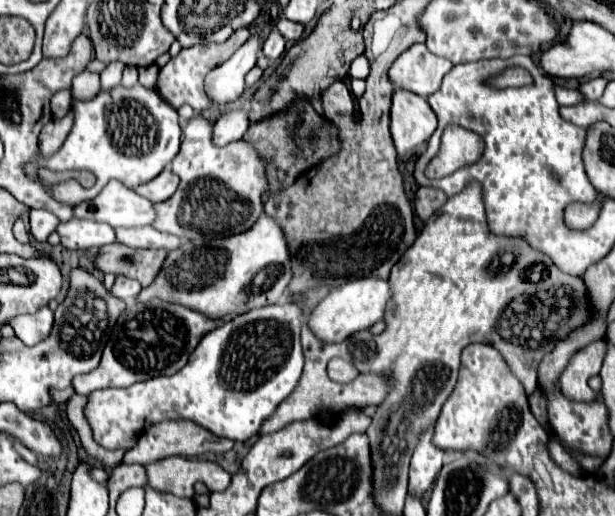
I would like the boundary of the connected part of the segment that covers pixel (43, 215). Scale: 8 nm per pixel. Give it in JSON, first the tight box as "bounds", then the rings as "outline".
{"bounds":[29,209,61,241],"outline":[[[31,209],[29,221],[31,221],[31,233],[39,241],[45,241],[45,237],[49,233],[53,233],[57,229],[57,225],[61,223],[59,217],[55,217],[55,213],[51,213],[47,209]]]}

